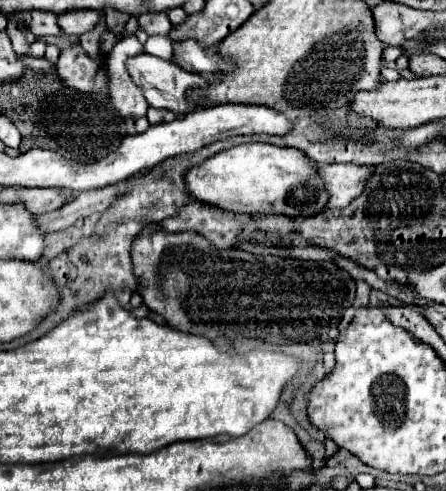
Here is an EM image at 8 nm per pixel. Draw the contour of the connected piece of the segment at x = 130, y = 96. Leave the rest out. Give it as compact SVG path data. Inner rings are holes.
M130 35L130 37L124 37L112 49L112 53L106 57L106 67L108 67L108 77L110 77L108 95L110 95L112 105L124 117L128 117L128 115L142 117L142 115L146 115L146 109L148 109L148 103L142 97L142 91L134 85L134 81L130 79L130 75L126 71L128 57L134 57L142 51L144 51L144 47L140 45L140 41L134 35Z

